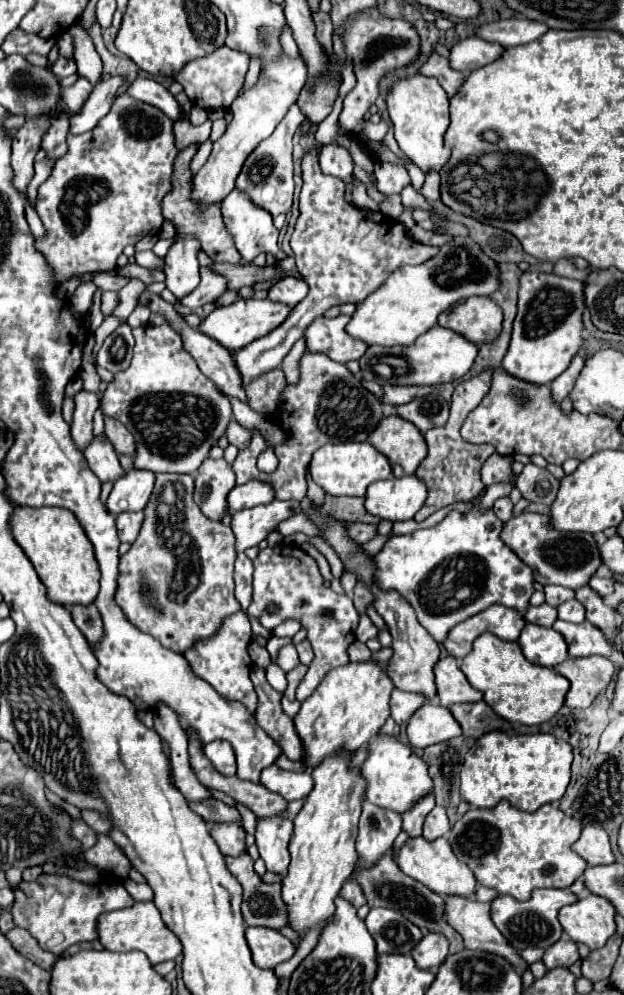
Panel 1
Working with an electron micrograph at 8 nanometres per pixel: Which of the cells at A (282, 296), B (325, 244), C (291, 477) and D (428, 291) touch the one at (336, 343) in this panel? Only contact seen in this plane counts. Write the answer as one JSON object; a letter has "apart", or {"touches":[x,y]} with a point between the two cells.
{"A":"apart","B":{"touches":[311,323]},"C":{"touches":[327,356]},"D":{"touches":[354,336]}}

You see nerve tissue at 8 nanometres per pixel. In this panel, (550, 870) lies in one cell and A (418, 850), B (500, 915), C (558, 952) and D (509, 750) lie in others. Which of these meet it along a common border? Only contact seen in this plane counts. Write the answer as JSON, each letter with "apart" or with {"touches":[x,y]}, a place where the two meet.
{"A":{"touches":[461,860]},"B":{"touches":[531,893]},"C":"apart","D":{"touches":[514,806]}}

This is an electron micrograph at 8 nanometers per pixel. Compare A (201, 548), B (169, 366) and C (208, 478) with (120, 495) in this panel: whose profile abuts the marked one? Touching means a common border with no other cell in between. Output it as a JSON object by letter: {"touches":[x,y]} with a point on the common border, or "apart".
{"A":{"touches":[151,493]},"B":{"touches":[146,469]},"C":"apart"}

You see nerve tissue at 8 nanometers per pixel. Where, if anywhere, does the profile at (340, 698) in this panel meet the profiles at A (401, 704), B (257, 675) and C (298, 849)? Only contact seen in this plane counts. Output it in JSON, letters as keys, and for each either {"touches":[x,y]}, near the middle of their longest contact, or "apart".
{"A":{"touches":[389,702]},"B":{"touches":[300,738]},"C":{"touches":[328,756]}}

